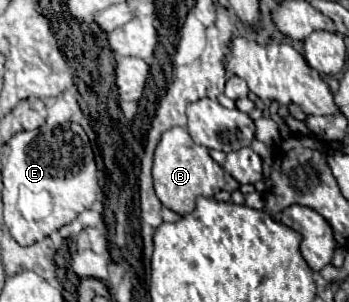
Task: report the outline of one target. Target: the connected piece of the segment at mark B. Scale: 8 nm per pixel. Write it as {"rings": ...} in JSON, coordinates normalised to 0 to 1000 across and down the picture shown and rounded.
{"rings":[[[493,421],[464,447],[441,507],[436,586],[441,586],[447,646],[464,666],[464,679],[476,679],[510,712],[550,705],[562,685],[562,652],[573,646],[613,652],[642,619],[636,553],[613,526],[602,533],[596,493],[579,480],[562,480],[527,421]]]}

